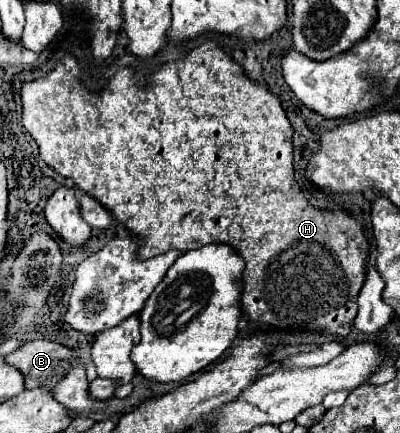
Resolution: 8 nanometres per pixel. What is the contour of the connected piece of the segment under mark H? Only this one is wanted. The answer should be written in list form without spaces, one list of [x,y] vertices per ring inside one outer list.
[[[206,39],[198,47],[186,51],[180,59],[160,65],[158,71],[154,73],[140,73],[134,67],[122,67],[110,77],[110,81],[100,93],[86,89],[86,85],[80,81],[78,75],[82,67],[78,65],[78,59],[72,53],[66,53],[64,57],[56,61],[54,69],[42,79],[22,83],[22,89],[20,89],[20,97],[24,105],[22,123],[26,131],[36,139],[40,147],[40,157],[46,161],[46,165],[50,165],[62,177],[72,177],[80,191],[98,199],[104,207],[112,211],[118,223],[124,223],[132,233],[144,239],[144,247],[138,253],[140,259],[156,257],[160,253],[166,253],[168,249],[178,249],[184,253],[184,251],[196,249],[196,243],[198,245],[230,243],[246,261],[242,311],[248,315],[252,323],[258,323],[258,327],[280,327],[280,329],[290,329],[290,327],[322,329],[338,337],[346,337],[350,333],[350,325],[358,311],[356,297],[366,279],[368,241],[362,233],[360,223],[352,217],[352,213],[344,209],[332,209],[332,211],[322,209],[320,211],[318,207],[310,205],[310,201],[300,191],[294,179],[294,163],[292,163],[292,133],[294,131],[280,105],[280,97],[274,91],[270,91],[268,85],[248,79],[248,75],[244,73],[244,67],[236,63],[214,39]]]

